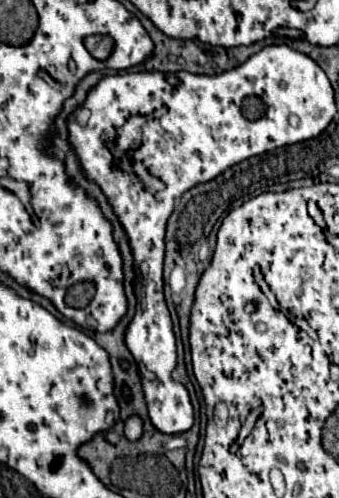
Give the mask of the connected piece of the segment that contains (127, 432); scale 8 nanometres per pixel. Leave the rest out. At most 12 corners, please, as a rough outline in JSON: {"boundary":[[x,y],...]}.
{"boundary":[[130,417],[124,428],[124,436],[131,442],[143,433],[142,420]]}

